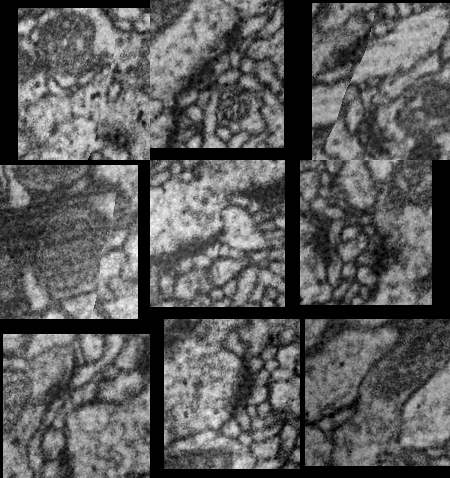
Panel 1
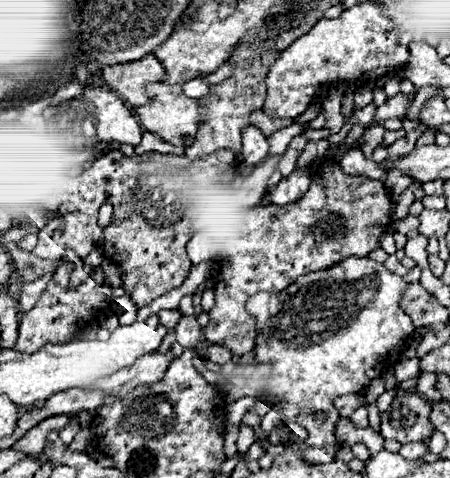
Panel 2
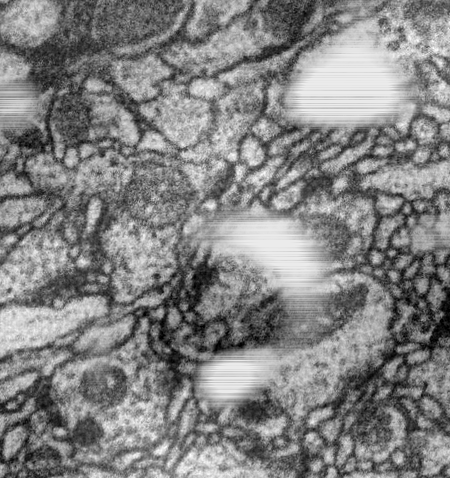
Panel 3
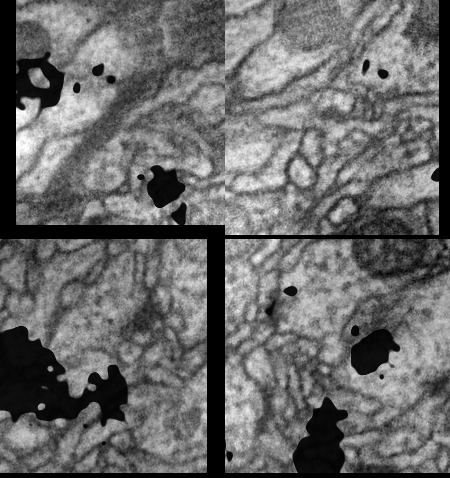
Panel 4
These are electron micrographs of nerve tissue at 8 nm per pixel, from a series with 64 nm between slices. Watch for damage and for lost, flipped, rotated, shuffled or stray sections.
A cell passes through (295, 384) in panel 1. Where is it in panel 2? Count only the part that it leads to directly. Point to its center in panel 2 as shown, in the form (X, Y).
(432, 224)

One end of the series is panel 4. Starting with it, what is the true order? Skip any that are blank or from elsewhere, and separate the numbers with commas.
4, 3, 2, 1

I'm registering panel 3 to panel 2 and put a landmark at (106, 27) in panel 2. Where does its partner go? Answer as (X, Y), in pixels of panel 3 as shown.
(110, 21)

